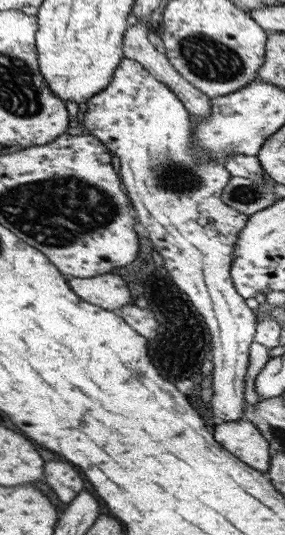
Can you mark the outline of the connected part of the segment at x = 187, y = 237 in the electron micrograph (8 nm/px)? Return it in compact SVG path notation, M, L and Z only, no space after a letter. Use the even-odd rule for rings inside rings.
M123 57L106 88L102 88L96 96L86 100L86 112L82 124L85 130L110 153L114 153L119 160L120 184L124 185L127 198L136 211L142 231L148 233L148 240L158 254L163 267L167 270L171 280L182 290L188 300L195 306L205 322L211 339L212 351L212 382L213 390L210 412L216 421L230 422L243 418L245 408L244 376L248 367L249 346L253 342L254 311L244 303L230 278L230 265L234 241L238 231L244 227L248 216L236 212L234 208L226 206L220 198L224 185L228 183L230 174L226 172L222 161L198 160L196 150L192 146L190 136L192 128L188 118L189 112L183 104L170 92L166 84L156 80L141 64L135 60Z

